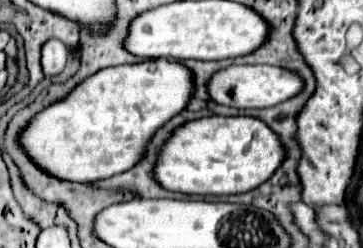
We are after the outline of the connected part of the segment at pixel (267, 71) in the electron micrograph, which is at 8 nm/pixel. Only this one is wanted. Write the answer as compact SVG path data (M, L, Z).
M229 66L219 70L209 82L209 96L213 102L233 106L233 108L271 108L297 96L305 88L303 80L295 76L295 72L287 72L287 68L275 66Z

